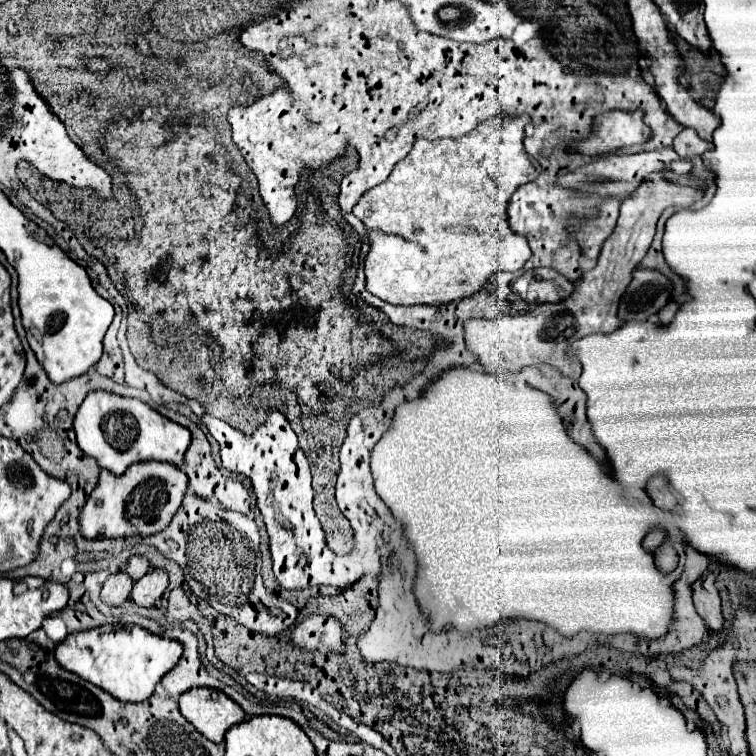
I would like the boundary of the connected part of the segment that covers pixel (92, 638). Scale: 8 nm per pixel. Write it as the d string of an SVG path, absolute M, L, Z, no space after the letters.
M101 625L87 631L69 633L55 647L57 663L79 677L99 685L119 701L145 701L155 685L181 657L183 645L149 633L139 625Z

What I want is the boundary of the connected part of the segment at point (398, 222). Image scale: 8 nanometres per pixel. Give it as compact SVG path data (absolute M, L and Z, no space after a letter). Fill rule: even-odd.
M499 115L499 117L493 117L491 121L485 121L483 125L479 125L479 129L473 129L467 137L461 137L457 141L451 141L451 139L443 139L443 141L417 139L411 153L399 165L395 165L391 177L387 177L387 181L377 185L375 189L369 189L359 199L359 203L353 207L353 215L363 221L367 237L369 237L369 245L371 245L369 255L365 257L365 277L367 277L365 287L367 287L367 291L377 295L379 299L383 299L387 303L393 303L393 305L439 305L439 303L449 303L449 301L473 295L497 271L521 269L525 265L525 261L531 257L531 249L529 249L525 237L519 237L509 229L509 225L507 225L507 201L511 199L511 195L515 193L515 189L519 185L533 181L537 175L539 175L537 161L523 147L523 125L515 123L513 117L507 117L507 115Z

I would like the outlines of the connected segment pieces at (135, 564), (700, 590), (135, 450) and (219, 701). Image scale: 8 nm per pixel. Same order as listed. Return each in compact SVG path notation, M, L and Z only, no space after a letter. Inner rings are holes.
M135 555L135 557L129 559L125 571L127 571L127 575L129 575L133 581L137 581L137 579L141 579L149 569L151 569L149 561L147 561L145 557L141 557L141 555Z
M705 573L693 583L693 603L699 617L705 621L711 633L721 633L723 629L723 615L721 615L721 599L713 585L715 575Z
M91 391L85 397L75 415L75 435L81 451L115 475L125 473L125 469L137 461L165 461L181 467L183 455L191 443L187 427L163 417L139 399L109 391Z
M193 687L179 697L181 715L209 741L221 743L225 731L243 721L243 709L223 691Z

